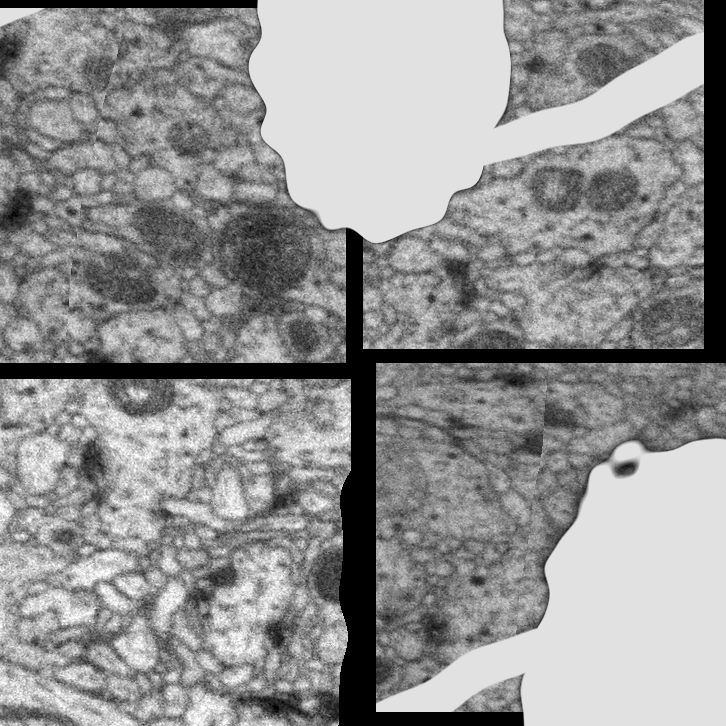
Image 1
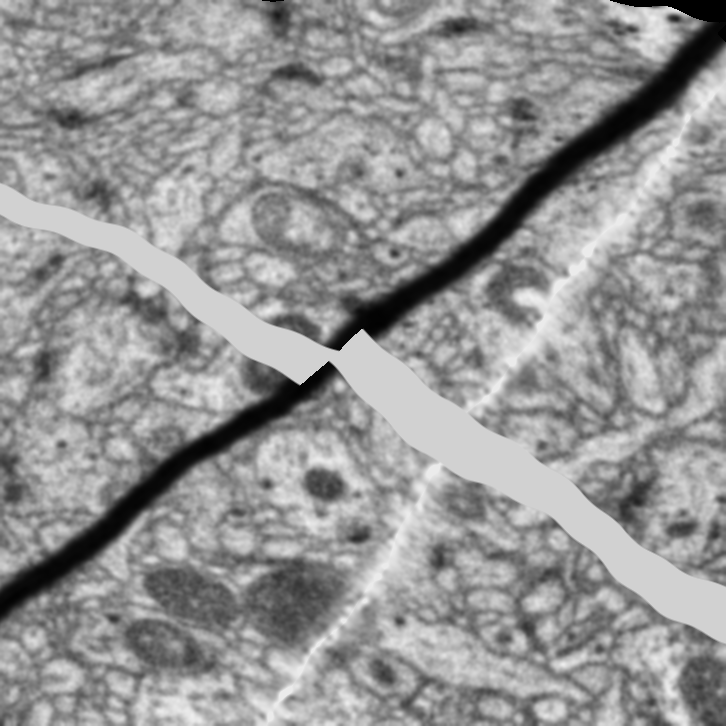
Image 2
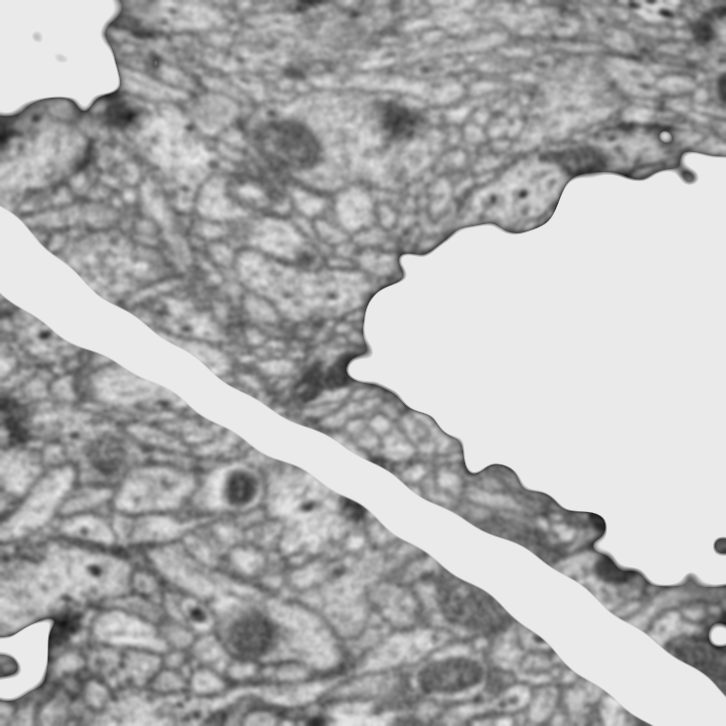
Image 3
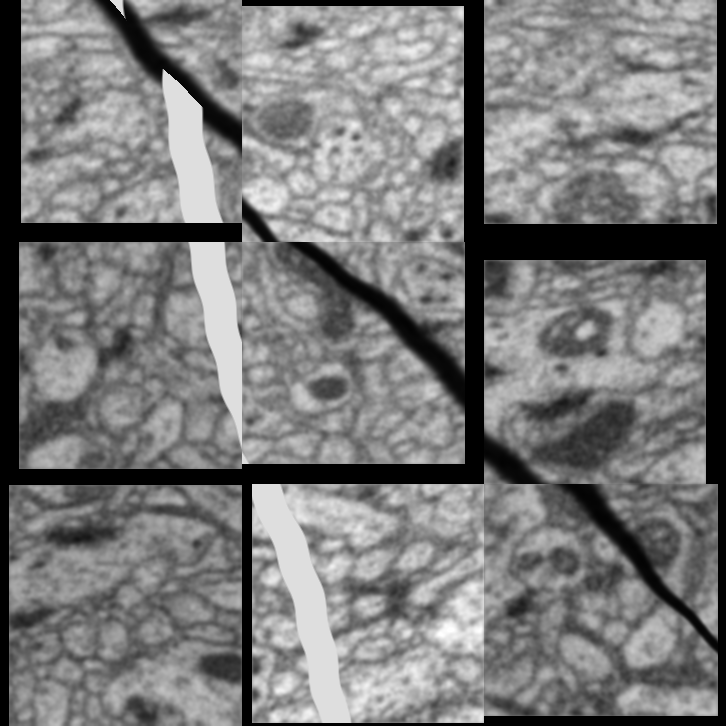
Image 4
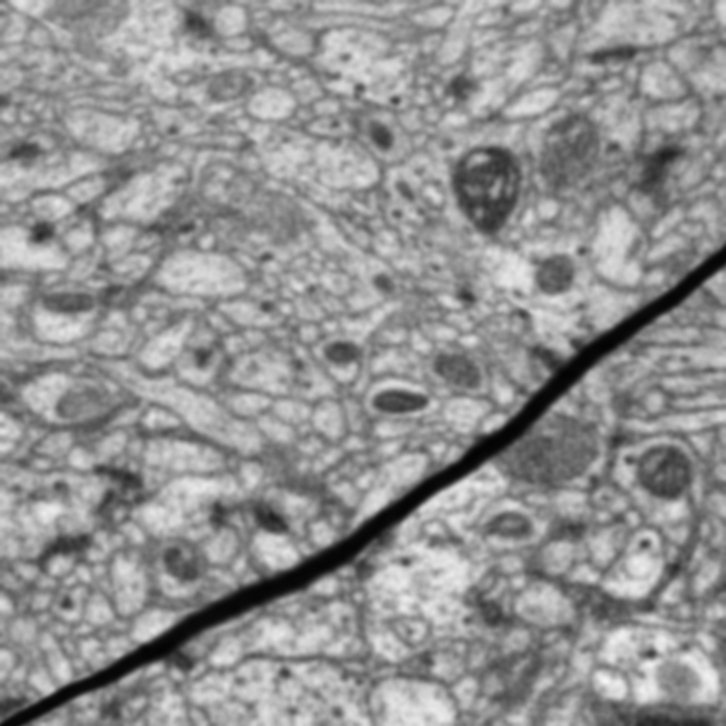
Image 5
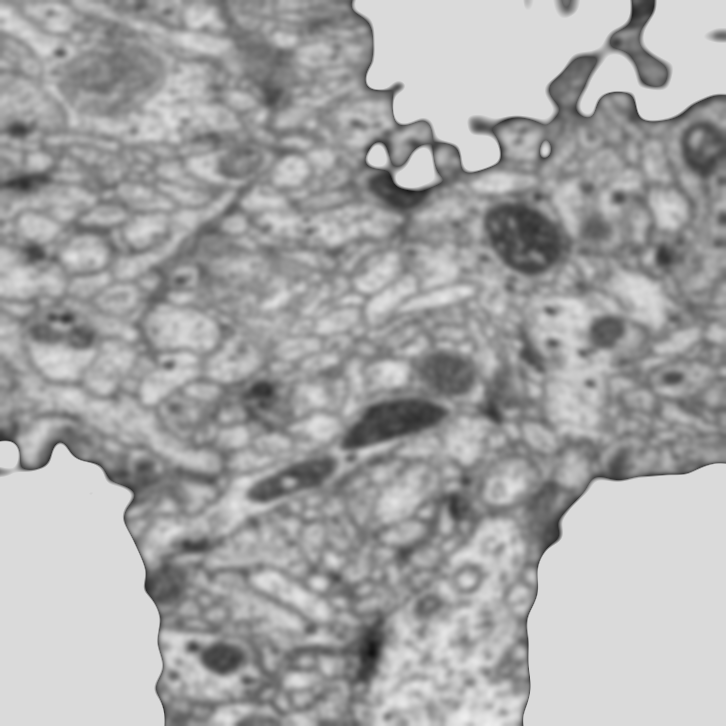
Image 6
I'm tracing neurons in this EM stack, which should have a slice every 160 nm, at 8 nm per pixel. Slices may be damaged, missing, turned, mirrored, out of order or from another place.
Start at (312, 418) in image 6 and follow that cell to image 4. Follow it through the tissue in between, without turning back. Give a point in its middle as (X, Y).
(335, 453)

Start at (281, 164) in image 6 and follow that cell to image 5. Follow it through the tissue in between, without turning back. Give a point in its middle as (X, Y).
(262, 105)

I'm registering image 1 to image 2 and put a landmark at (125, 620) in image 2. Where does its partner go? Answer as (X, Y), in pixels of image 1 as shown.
(90, 252)

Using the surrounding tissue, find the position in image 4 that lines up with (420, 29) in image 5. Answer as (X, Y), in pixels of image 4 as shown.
(409, 98)

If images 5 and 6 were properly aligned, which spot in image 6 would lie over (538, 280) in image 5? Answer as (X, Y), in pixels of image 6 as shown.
(576, 330)

